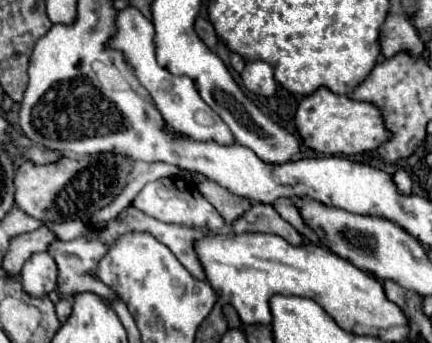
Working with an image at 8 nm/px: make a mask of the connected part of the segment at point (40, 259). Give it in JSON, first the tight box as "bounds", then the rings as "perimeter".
{"bounds":[19,252,57,298],"perimeter":[[[47,252],[33,254],[19,274],[23,290],[33,298],[47,296],[57,286],[57,264]]]}

